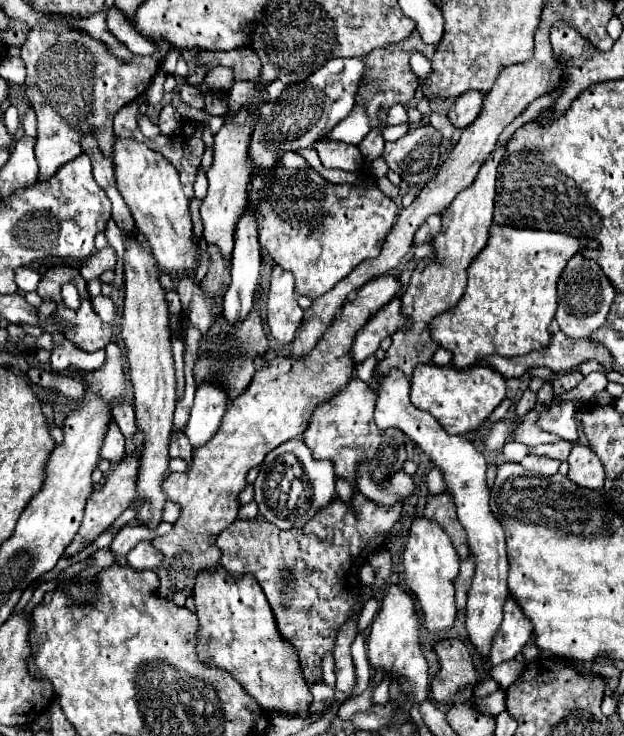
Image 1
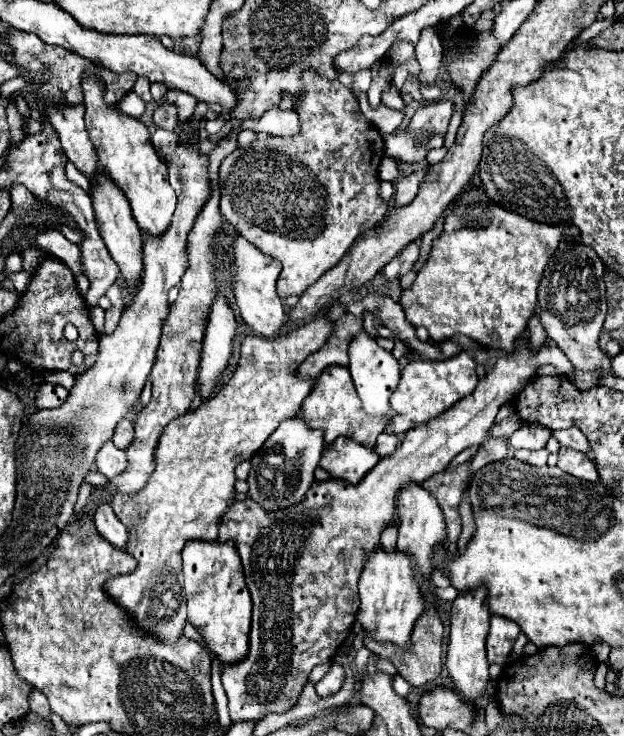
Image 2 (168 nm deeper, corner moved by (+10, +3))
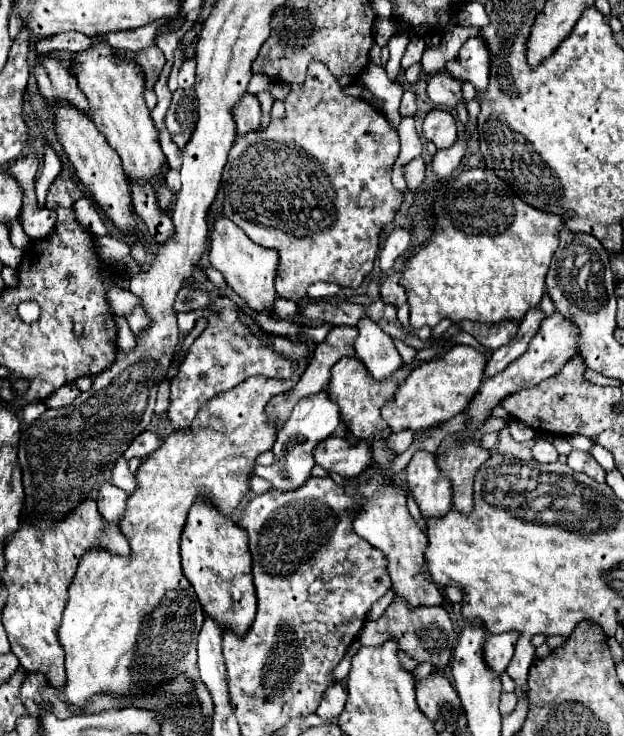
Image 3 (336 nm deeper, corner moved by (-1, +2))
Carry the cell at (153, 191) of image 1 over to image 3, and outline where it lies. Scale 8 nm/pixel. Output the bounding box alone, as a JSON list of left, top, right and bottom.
[72,41,174,209]

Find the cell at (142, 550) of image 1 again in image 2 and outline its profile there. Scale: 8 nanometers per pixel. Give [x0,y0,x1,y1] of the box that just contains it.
[95,504,129,552]

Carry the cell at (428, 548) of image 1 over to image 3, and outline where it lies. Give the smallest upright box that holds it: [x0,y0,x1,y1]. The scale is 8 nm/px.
[406,451,452,519]

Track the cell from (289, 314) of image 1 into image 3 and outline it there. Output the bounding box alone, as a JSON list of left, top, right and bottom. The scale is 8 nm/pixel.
[210,215,278,311]

